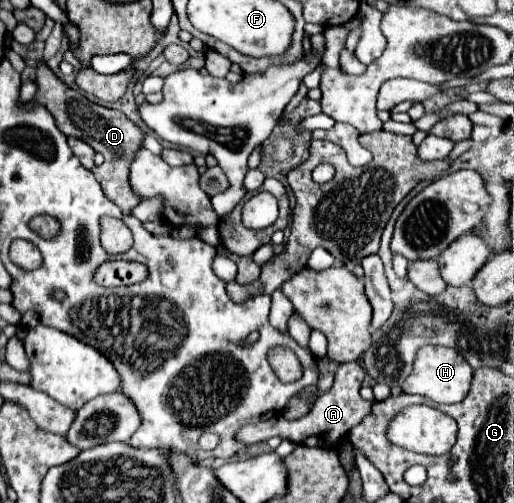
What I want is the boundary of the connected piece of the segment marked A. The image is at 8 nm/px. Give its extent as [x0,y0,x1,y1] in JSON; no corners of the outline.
[235,361,373,449]

